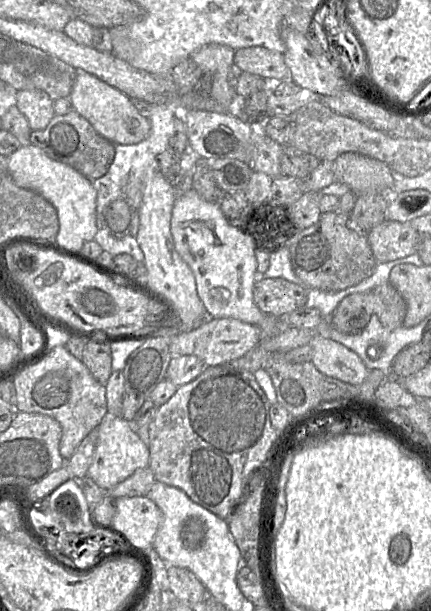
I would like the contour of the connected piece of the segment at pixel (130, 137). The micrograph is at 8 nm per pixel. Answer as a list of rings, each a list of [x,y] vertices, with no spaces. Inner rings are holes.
[[[78,70],[69,99],[73,110],[88,120],[101,136],[113,144],[137,144],[150,134],[149,118],[133,106],[130,97],[84,70]]]

